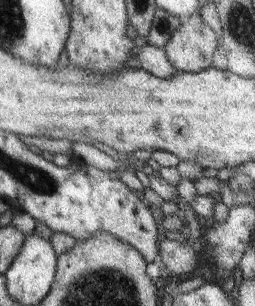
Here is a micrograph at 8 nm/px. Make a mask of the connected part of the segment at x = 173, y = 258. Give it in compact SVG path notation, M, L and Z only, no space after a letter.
M165 240L159 244L158 256L165 264L164 270L171 275L185 274L195 268L197 253L184 242Z

